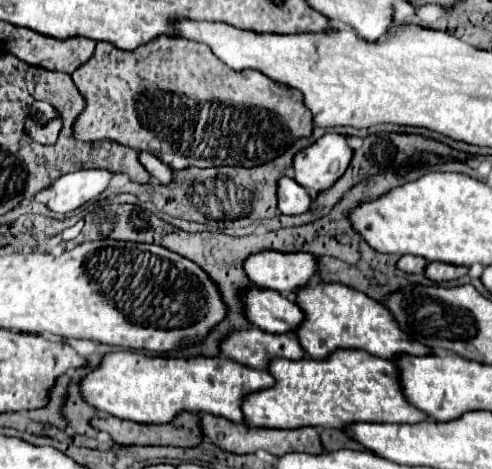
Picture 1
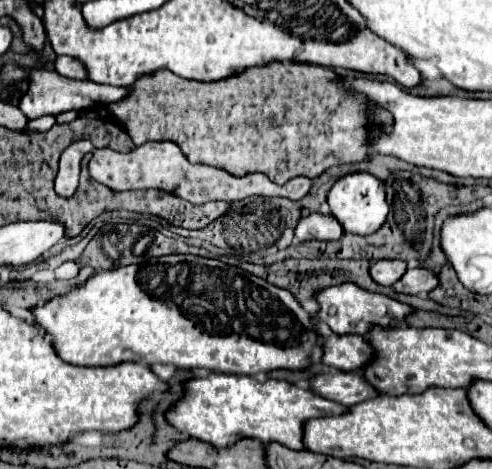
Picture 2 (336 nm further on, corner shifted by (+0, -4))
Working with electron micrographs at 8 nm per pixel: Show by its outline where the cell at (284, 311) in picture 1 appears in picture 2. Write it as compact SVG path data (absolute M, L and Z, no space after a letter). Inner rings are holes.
M358 334L322 336L322 350L322 362L344 372L360 370L360 364L368 360L368 344Z

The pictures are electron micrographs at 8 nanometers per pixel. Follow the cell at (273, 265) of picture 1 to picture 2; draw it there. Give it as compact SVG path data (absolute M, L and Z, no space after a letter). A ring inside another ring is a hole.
M352 282L322 288L320 292L314 294L314 300L318 302L316 320L328 324L332 328L332 332L336 332L336 334L364 334L364 332L368 332L366 328L372 328L372 324L380 324L380 326L396 324L398 326L412 312L412 308L408 304L402 304L402 302L392 300L382 294L368 292Z

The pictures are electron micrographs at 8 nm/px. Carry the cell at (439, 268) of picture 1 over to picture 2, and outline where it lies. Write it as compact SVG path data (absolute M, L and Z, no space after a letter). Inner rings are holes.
M408 268L404 278L400 278L398 284L394 284L394 290L402 294L420 294L420 292L430 292L436 286L438 286L436 272L428 268Z

